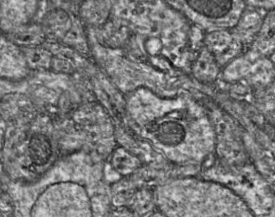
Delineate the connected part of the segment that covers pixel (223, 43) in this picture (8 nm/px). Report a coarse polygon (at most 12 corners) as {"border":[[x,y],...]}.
{"border":[[231,29],[205,32],[221,68],[246,49]]}

